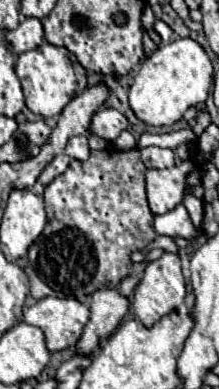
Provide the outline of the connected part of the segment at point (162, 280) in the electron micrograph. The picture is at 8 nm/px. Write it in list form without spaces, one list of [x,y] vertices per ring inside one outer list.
[[[166,251],[160,259],[148,263],[148,267],[144,269],[144,277],[134,291],[134,303],[132,303],[134,313],[144,325],[152,325],[160,317],[182,307],[184,305],[184,293],[186,293],[186,289],[184,289],[184,275],[182,275],[180,257],[176,253]]]

